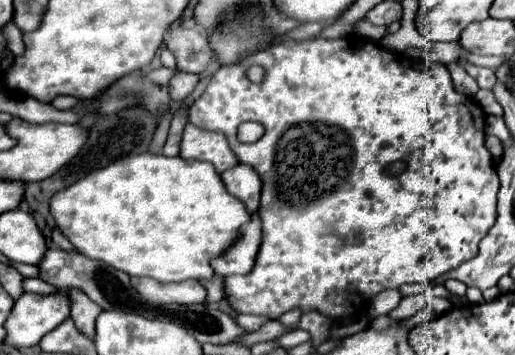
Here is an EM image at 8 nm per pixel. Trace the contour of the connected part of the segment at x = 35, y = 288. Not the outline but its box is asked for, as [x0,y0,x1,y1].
[24,279,56,295]

